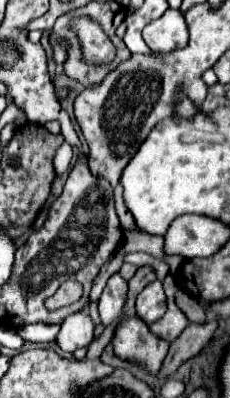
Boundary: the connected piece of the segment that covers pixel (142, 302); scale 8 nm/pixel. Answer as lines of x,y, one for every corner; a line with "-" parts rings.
154,280
138,294
136,316
140,316
140,320
144,320
146,324
152,324
164,316
164,310
166,310
166,296
162,290
162,282

